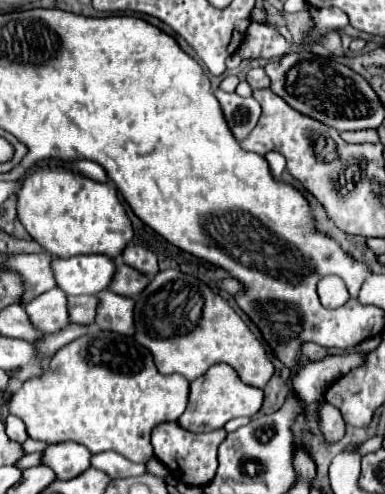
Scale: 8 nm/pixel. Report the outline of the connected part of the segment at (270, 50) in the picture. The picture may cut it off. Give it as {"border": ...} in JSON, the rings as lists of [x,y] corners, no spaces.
{"border":[[[251,23],[245,35],[243,45],[239,47],[239,55],[241,59],[253,59],[253,57],[263,57],[263,59],[273,59],[273,57],[281,57],[292,50],[303,51],[307,43],[302,42],[292,46],[285,37],[269,25],[261,25],[261,23]]]}

